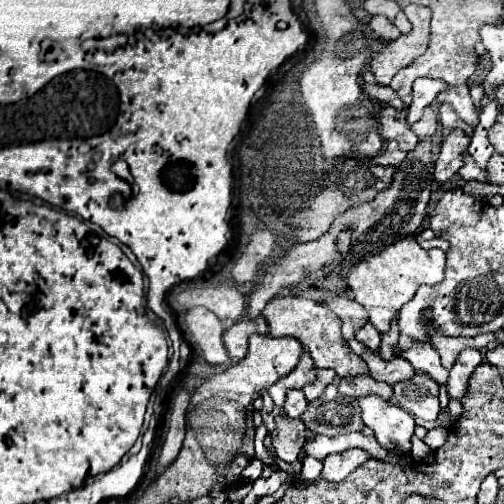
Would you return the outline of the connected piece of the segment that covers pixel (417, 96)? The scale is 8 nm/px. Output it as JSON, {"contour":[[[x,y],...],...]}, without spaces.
{"contour":[[[419,78],[419,80],[415,80],[415,84],[413,84],[413,104],[407,110],[407,124],[409,126],[415,124],[423,116],[423,110],[445,88],[447,86],[441,80],[433,80],[433,78]]]}

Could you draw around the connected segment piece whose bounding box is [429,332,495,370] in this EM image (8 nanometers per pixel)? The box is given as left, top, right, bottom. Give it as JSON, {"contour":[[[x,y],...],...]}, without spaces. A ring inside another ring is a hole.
{"contour":[[[431,332],[429,334],[429,344],[439,352],[441,364],[449,370],[451,364],[455,364],[455,356],[463,348],[485,348],[491,340],[495,340],[495,334],[479,334],[475,338],[465,338],[465,336],[445,336],[441,332]]]}

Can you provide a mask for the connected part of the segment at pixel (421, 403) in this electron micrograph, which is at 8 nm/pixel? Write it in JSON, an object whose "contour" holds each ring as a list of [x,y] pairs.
{"contour":[[[415,374],[409,380],[393,384],[395,402],[415,418],[433,422],[439,414],[439,384],[427,374]]]}

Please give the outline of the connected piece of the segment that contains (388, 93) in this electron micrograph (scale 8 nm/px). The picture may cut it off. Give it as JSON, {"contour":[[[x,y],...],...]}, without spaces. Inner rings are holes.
{"contour":[[[363,84],[365,94],[369,94],[369,98],[377,100],[379,104],[385,106],[393,106],[393,108],[403,108],[403,102],[399,100],[399,96],[395,96],[395,92],[389,86],[379,86],[379,84]]]}

